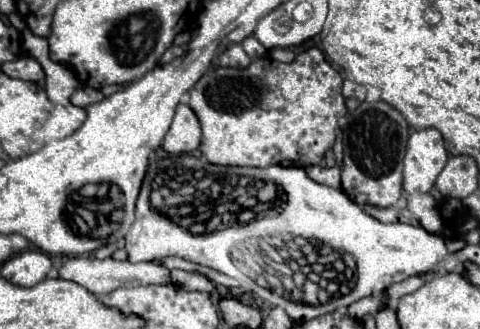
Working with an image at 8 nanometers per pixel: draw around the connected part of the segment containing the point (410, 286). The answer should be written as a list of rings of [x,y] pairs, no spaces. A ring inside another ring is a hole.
[[[412,276],[412,278],[404,280],[404,282],[392,284],[392,286],[384,292],[384,296],[386,296],[386,298],[402,298],[402,296],[406,296],[406,294],[412,294],[412,292],[416,292],[416,290],[422,286],[424,280],[426,280],[426,276]]]

